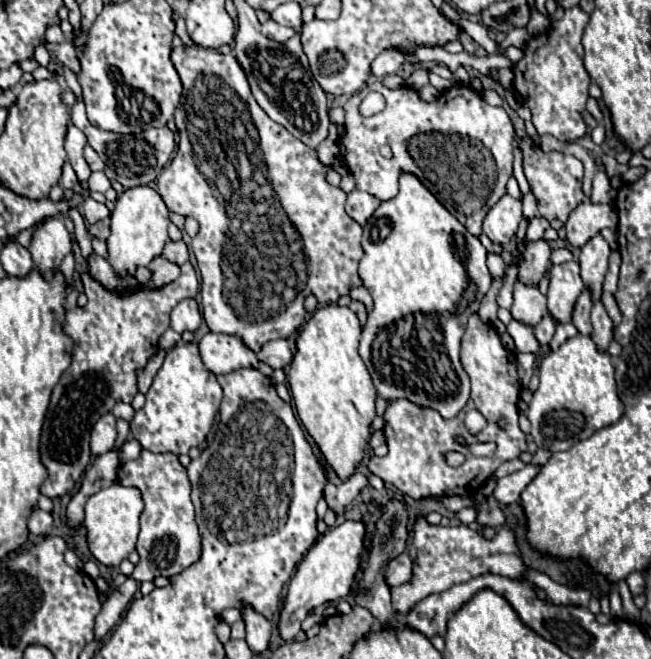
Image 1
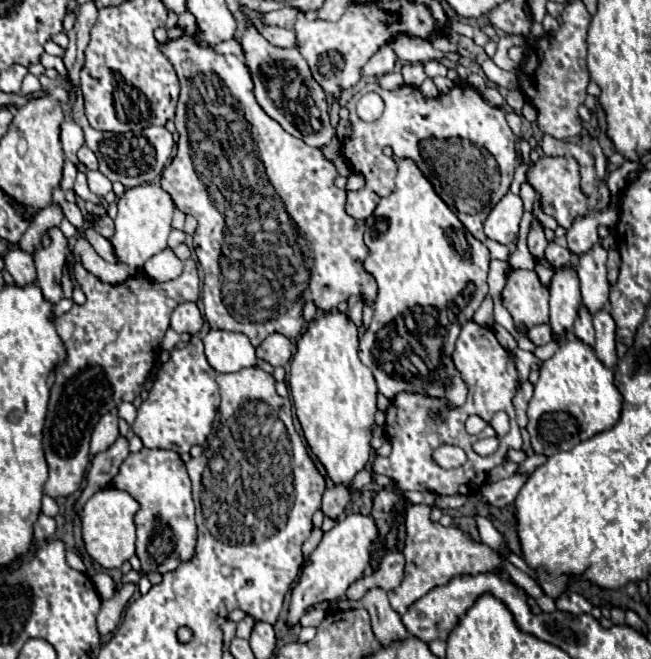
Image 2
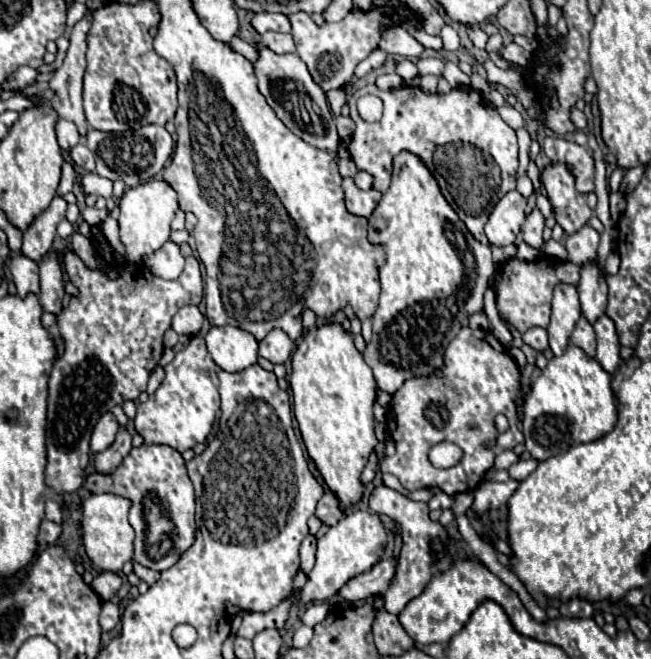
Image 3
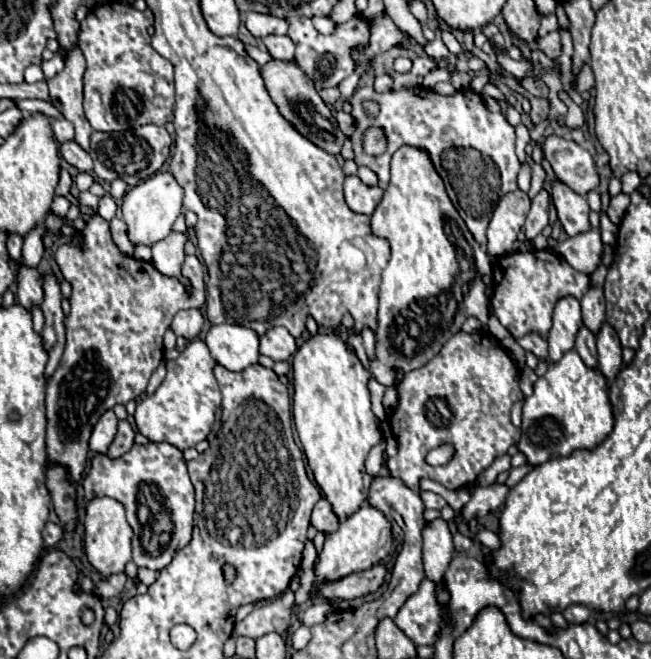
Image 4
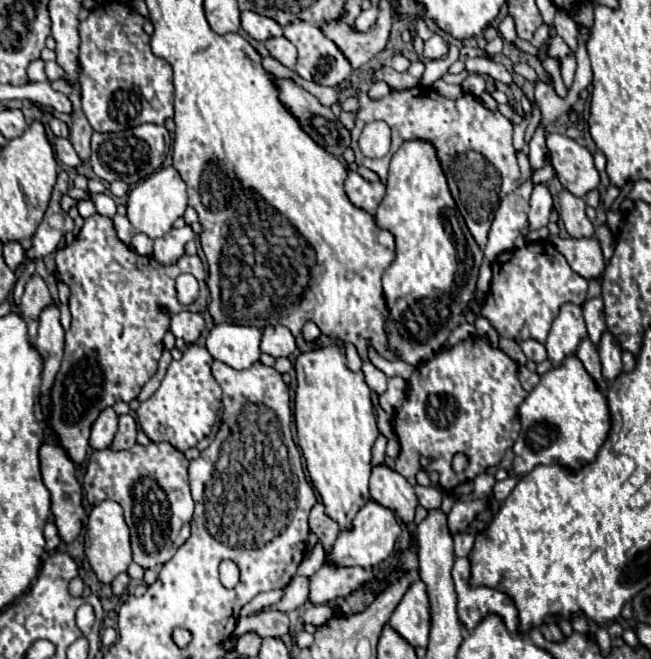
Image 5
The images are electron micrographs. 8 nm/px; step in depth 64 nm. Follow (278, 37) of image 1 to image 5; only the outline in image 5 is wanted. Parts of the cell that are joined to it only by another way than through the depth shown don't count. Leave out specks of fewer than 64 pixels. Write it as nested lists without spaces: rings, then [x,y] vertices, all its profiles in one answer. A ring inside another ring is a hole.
[[[284,36],[266,40],[266,48],[280,64],[284,64],[288,68],[296,66],[296,46],[292,42],[288,42]]]

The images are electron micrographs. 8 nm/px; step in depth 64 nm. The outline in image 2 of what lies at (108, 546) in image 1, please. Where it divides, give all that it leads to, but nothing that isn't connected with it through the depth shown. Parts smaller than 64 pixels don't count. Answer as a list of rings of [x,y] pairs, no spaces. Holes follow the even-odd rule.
[[[102,488],[98,490],[82,508],[82,538],[86,552],[102,566],[102,568],[120,568],[126,560],[134,556],[134,542],[136,542],[136,526],[132,516],[136,514],[136,500],[126,492],[116,488]]]

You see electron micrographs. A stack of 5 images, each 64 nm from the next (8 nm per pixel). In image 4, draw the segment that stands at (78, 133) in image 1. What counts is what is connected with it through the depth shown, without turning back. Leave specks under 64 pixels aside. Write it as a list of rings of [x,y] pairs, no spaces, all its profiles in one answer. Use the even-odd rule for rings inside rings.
[[[54,120],[52,122],[52,132],[56,136],[56,140],[62,142],[72,142],[72,124],[68,124],[68,120]]]

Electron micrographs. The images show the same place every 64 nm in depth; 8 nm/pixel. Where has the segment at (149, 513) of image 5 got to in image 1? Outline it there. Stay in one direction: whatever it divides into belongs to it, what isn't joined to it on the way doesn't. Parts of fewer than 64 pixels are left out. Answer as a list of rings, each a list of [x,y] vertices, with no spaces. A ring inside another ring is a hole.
[[[142,450],[136,460],[128,460],[120,466],[118,482],[122,486],[138,488],[144,500],[144,510],[140,514],[140,534],[136,544],[140,564],[134,568],[132,578],[136,582],[154,580],[154,576],[170,578],[176,572],[188,568],[188,564],[194,564],[200,556],[200,534],[194,520],[194,506],[190,500],[190,480],[178,456],[172,452],[154,454]]]

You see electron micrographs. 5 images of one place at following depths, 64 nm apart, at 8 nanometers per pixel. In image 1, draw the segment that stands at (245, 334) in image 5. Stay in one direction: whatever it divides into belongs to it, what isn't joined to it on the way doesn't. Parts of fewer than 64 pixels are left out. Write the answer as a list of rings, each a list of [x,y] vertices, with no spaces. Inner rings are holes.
[[[208,332],[200,340],[204,366],[214,374],[230,374],[240,368],[258,368],[256,354],[242,342],[240,336]]]

